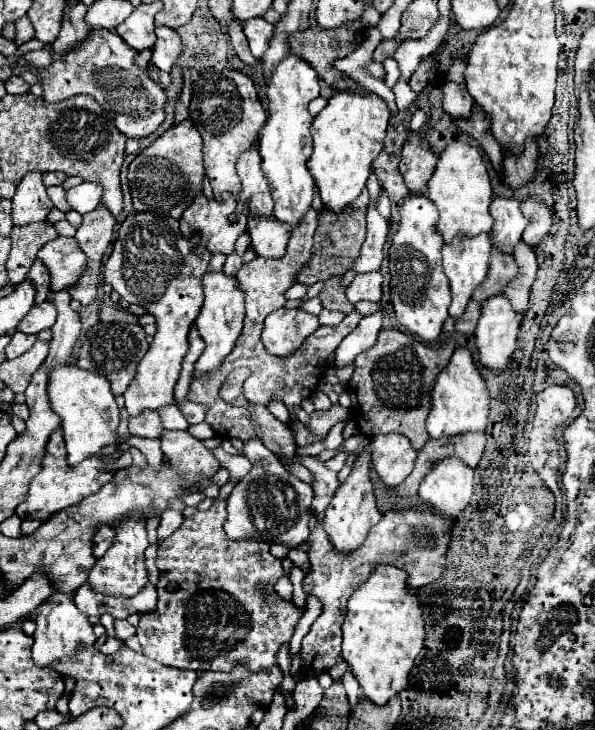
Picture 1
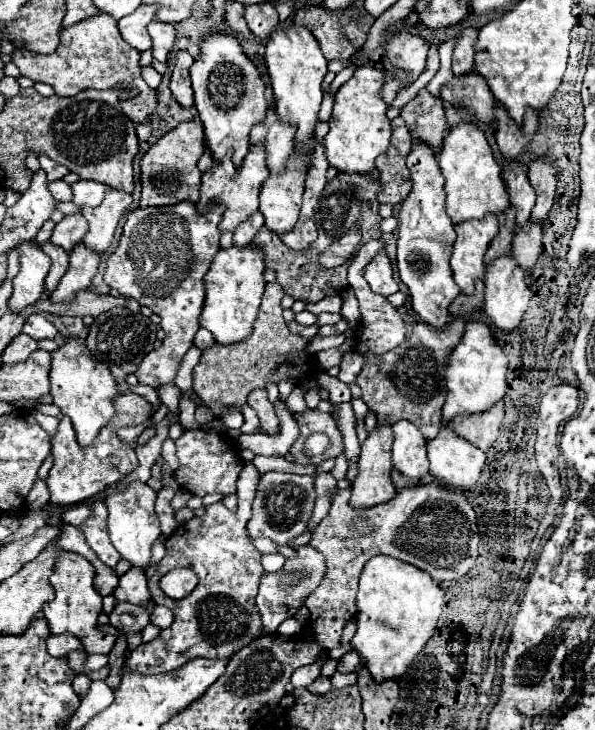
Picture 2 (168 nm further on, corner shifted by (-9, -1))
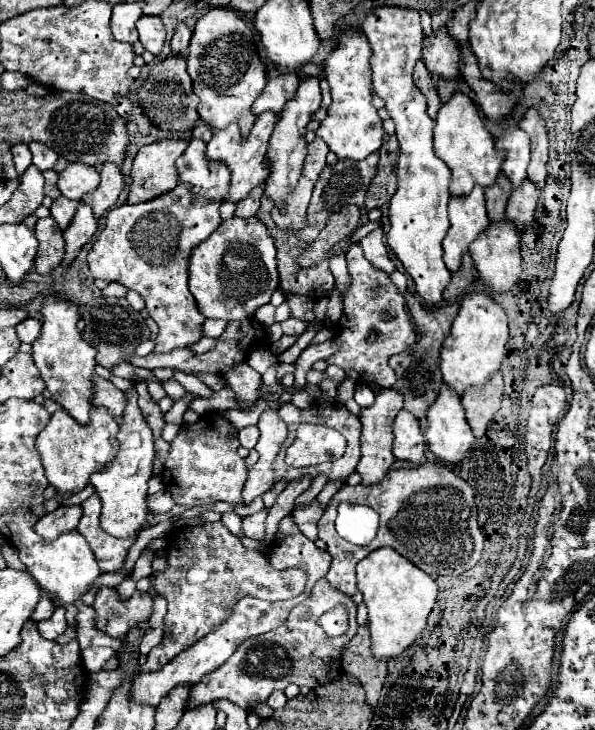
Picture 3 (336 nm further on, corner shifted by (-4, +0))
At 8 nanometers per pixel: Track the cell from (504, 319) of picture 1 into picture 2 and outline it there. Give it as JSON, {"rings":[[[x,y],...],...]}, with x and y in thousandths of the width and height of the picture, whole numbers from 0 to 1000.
{"rings":[[[837,352],[837,358],[817,360],[813,374],[813,426],[827,437],[827,442],[844,453],[861,453],[871,448],[881,426],[887,423],[891,396],[884,388],[884,374],[874,368],[871,358],[857,352]]]}

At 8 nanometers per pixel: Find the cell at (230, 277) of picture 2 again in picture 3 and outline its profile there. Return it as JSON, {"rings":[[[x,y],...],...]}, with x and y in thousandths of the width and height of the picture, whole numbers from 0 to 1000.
{"rings":[[[385,299],[371,304],[371,310],[351,323],[351,329],[338,332],[324,348],[318,362],[318,397],[331,411],[331,422],[345,436],[358,438],[408,438],[418,433],[418,427],[429,427],[435,419],[449,416],[455,411],[459,397],[469,389],[466,375],[466,353],[462,353],[462,334],[452,318],[445,318],[445,310],[425,299],[425,301],[398,301]]]}

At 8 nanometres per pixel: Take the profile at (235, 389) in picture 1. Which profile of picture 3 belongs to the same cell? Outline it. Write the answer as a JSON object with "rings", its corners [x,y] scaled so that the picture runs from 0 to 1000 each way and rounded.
{"rings":[[[405,499],[405,504],[392,504],[385,515],[378,515],[385,532],[395,537],[395,545],[405,553],[405,562],[425,562],[435,548],[435,529],[439,512],[429,510],[422,501]]]}

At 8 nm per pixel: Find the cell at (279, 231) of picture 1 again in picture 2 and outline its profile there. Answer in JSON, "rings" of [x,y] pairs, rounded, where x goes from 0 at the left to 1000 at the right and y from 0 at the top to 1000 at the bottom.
{"rings":[[[491,210],[487,221],[481,221],[477,237],[450,240],[450,245],[444,248],[437,259],[437,289],[447,297],[447,311],[454,316],[474,322],[487,316],[501,303],[508,264],[511,264],[511,245],[514,245],[514,232],[508,232],[508,215],[501,215],[501,210]]]}

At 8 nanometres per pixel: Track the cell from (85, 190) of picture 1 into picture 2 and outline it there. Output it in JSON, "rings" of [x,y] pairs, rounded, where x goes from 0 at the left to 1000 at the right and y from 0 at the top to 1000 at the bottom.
{"rings":[[[128,248],[121,256],[121,278],[131,284],[165,284],[178,267],[178,253],[165,248]]]}

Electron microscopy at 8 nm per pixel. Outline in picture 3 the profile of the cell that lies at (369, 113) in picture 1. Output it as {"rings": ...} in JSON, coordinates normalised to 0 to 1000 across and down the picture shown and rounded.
{"rings":[[[576,41],[570,49],[566,68],[560,74],[553,74],[553,79],[546,82],[546,107],[553,112],[560,140],[550,151],[550,162],[539,167],[539,173],[529,184],[546,192],[553,205],[563,208],[570,219],[580,219],[580,216],[610,219],[640,203],[640,192],[644,192],[644,173],[640,170],[644,170],[644,164],[637,162],[634,148],[624,140],[627,123],[624,123],[624,88],[620,88],[620,82],[624,82],[624,63],[620,63],[617,52],[600,41]]]}

